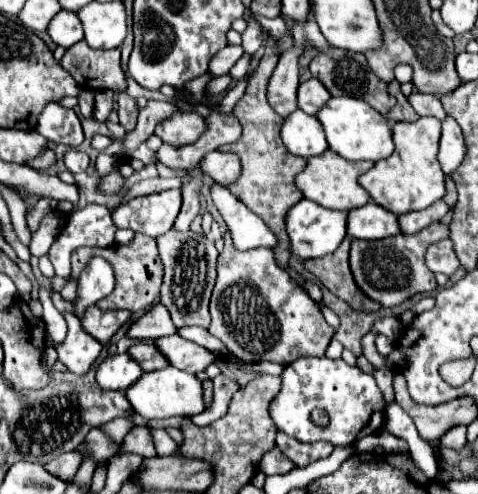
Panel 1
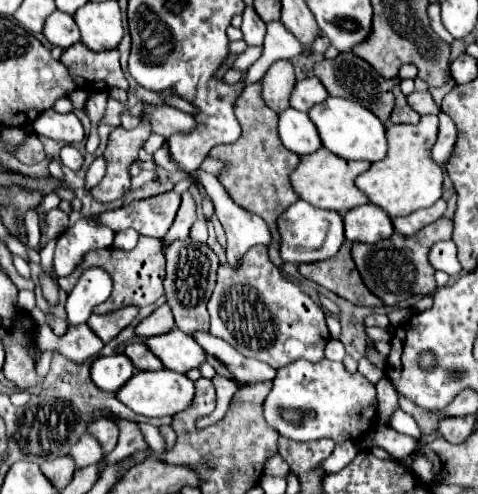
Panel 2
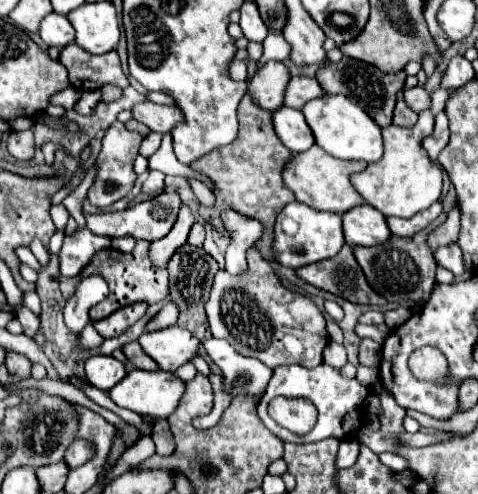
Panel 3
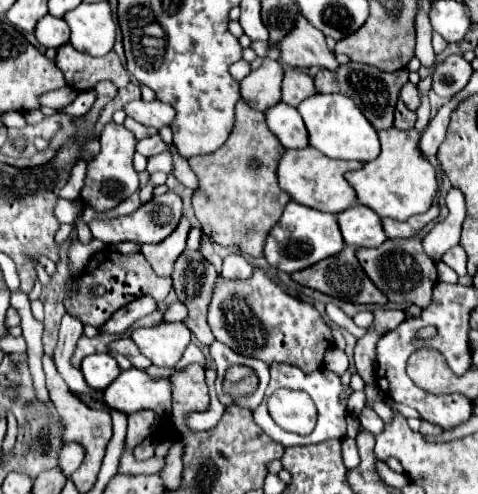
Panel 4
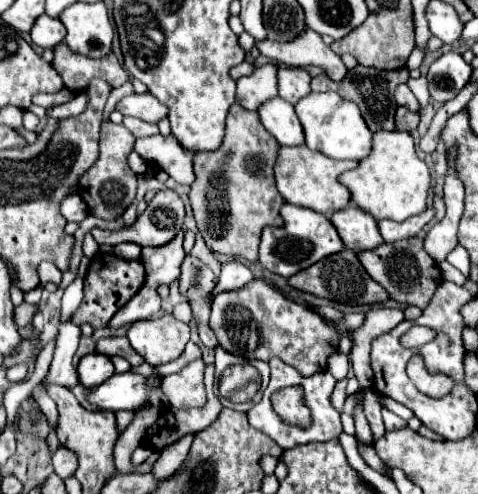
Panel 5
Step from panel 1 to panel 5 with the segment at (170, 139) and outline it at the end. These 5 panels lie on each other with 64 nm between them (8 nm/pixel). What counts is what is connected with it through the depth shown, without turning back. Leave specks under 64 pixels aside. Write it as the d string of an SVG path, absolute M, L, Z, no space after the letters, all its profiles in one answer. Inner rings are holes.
M130 94L118 104L116 110L120 110L124 116L134 116L150 124L158 124L168 116L168 106L156 100L152 94Z

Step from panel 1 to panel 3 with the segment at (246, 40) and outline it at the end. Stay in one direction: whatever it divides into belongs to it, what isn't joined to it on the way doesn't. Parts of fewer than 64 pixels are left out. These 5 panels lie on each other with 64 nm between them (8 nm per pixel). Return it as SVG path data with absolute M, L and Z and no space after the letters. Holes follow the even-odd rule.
M244 2L240 14L242 14L240 16L240 28L242 28L244 36L250 42L264 42L264 38L268 34L268 28L266 28L266 24L262 22L262 18L256 10L256 4L254 2Z

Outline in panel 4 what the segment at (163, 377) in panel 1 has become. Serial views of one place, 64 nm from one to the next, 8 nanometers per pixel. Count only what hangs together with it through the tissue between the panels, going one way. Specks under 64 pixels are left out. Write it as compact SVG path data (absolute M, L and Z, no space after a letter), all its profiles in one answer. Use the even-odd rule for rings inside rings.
M130 368L124 370L108 390L104 390L104 400L108 406L126 414L152 410L164 418L172 412L172 382L168 378L152 378L138 368Z

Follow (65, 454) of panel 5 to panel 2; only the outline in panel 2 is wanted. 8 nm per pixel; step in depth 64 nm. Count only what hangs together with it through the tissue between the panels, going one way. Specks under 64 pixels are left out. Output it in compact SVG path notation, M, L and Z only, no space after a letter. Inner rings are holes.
M84 434L78 440L76 448L72 448L70 454L76 460L76 468L84 468L84 466L90 466L90 464L98 464L100 458L104 456L100 442L96 438L92 438L90 434Z

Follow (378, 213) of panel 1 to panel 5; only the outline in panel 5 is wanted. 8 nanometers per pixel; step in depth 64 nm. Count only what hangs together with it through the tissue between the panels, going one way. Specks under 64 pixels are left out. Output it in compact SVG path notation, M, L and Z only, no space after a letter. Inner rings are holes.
M358 206L338 210L330 216L330 220L336 226L344 246L354 248L354 252L370 250L384 242L378 232L378 222L374 220L374 216Z

